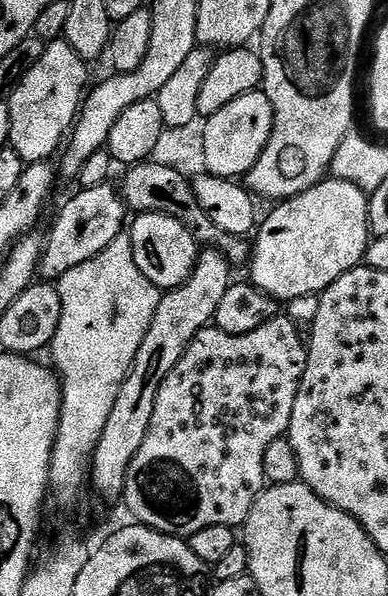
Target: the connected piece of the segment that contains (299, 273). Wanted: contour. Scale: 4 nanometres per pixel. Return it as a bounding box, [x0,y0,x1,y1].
[249,179,371,302]

